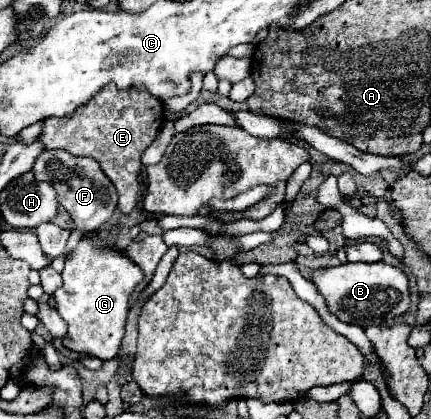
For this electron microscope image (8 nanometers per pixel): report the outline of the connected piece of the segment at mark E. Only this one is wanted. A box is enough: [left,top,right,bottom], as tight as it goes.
[40,84,164,214]

